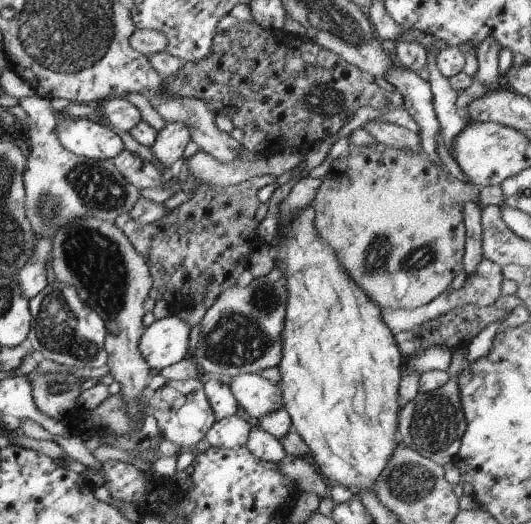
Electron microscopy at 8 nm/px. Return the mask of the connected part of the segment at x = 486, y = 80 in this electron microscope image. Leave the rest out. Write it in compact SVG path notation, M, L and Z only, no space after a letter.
M487 38L476 45L475 54L477 60L477 70L471 77L477 82L481 82L485 87L497 85L501 79L497 73L497 54L499 44L493 38Z

